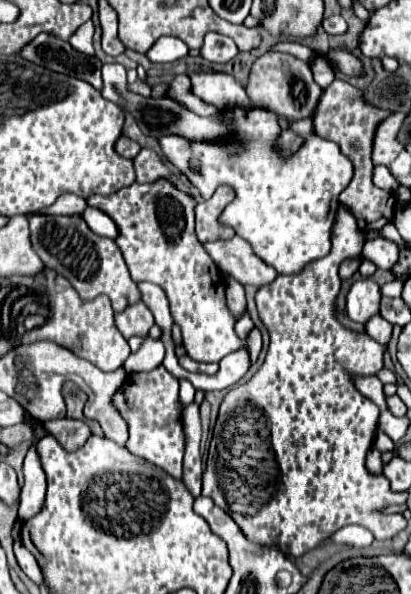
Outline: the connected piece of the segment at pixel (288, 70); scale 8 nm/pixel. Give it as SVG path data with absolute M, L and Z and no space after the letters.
M274 51L264 53L262 57L258 57L254 61L250 75L248 75L248 83L244 85L244 89L252 103L272 109L280 117L288 119L288 123L294 123L300 119L310 119L318 107L320 97L322 97L322 89L312 79L310 63L300 61L294 55L274 53Z

